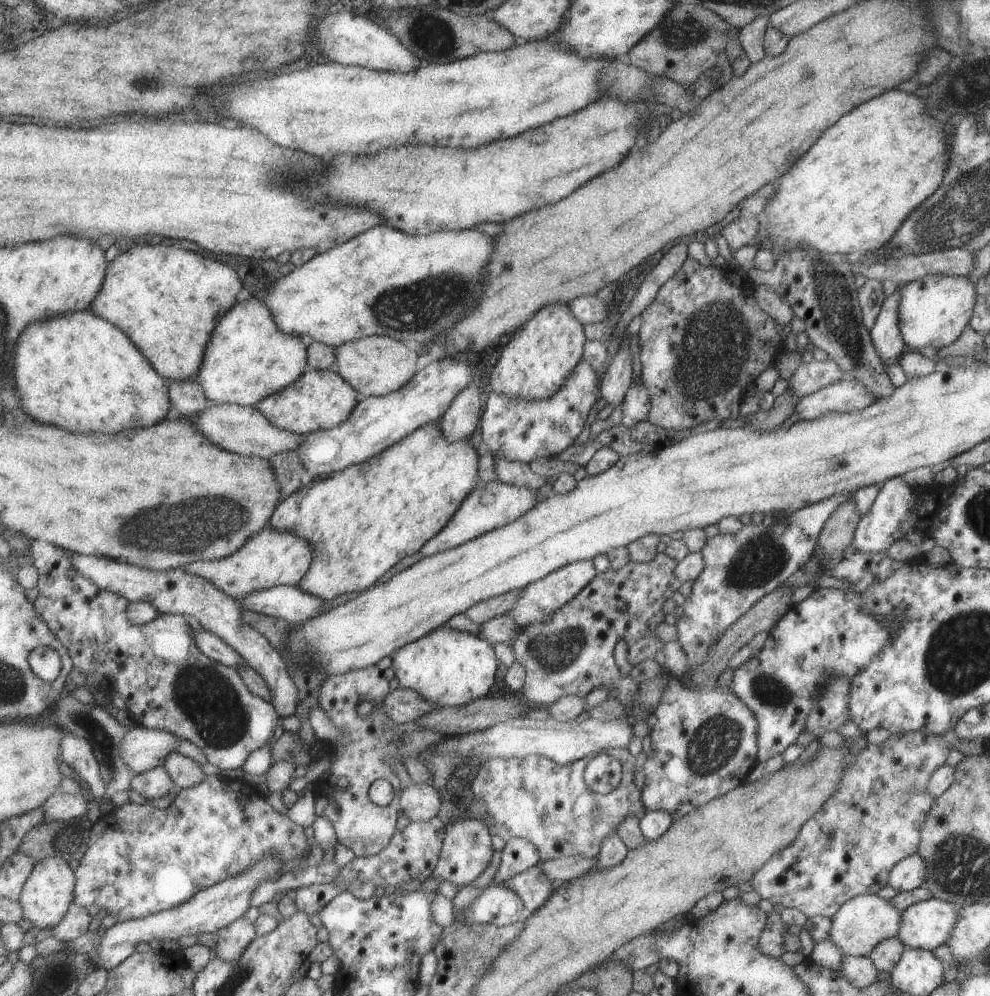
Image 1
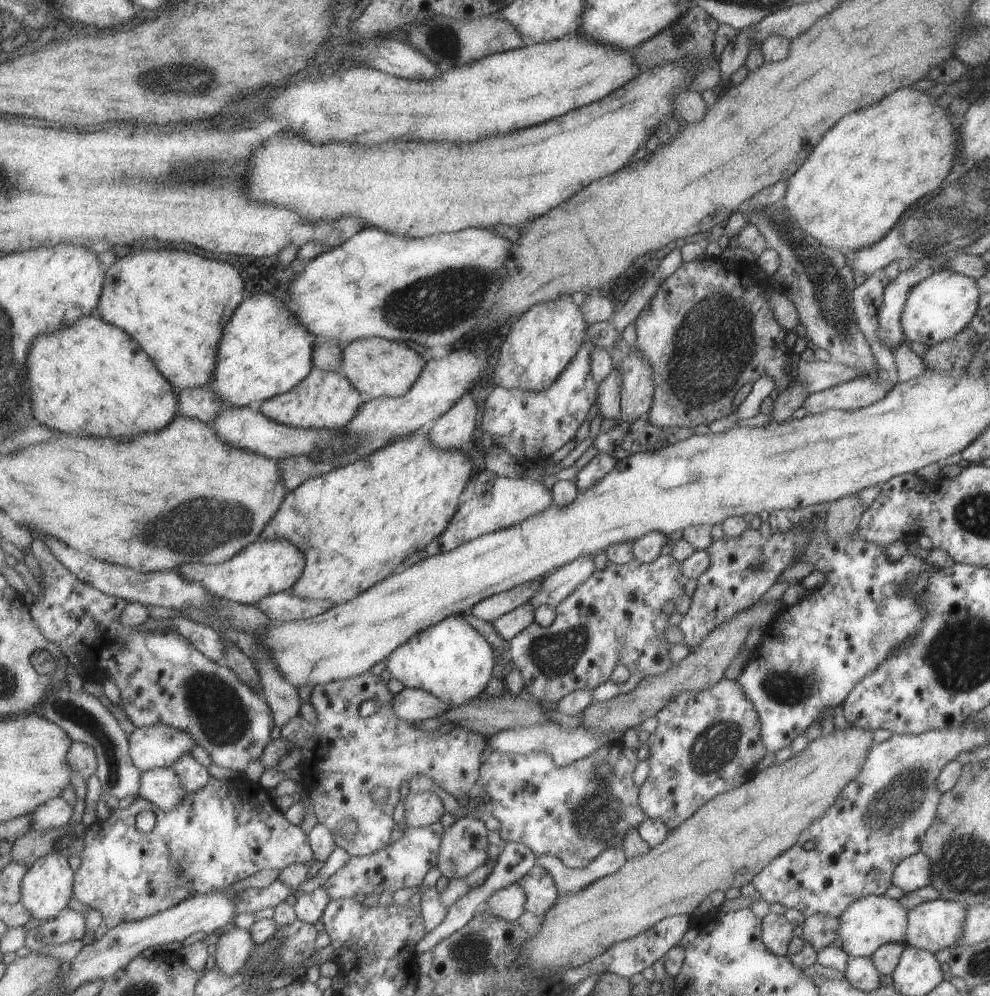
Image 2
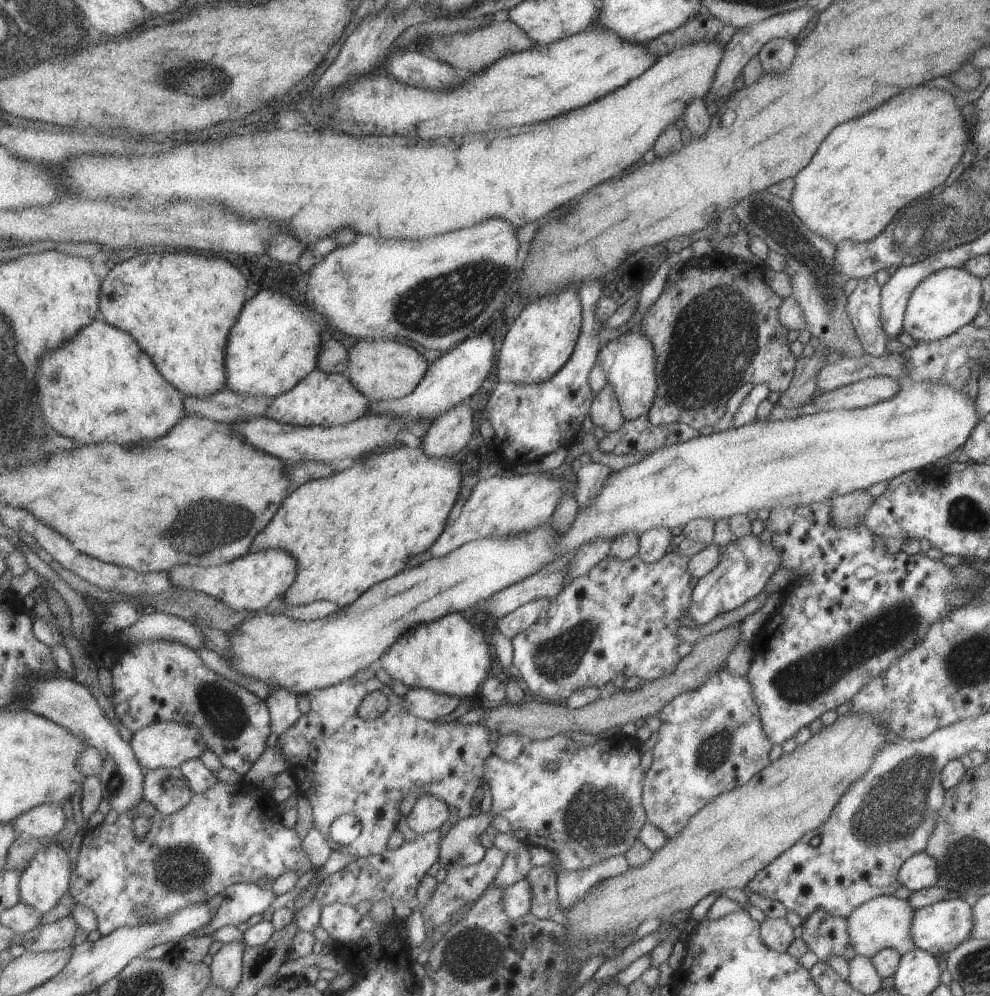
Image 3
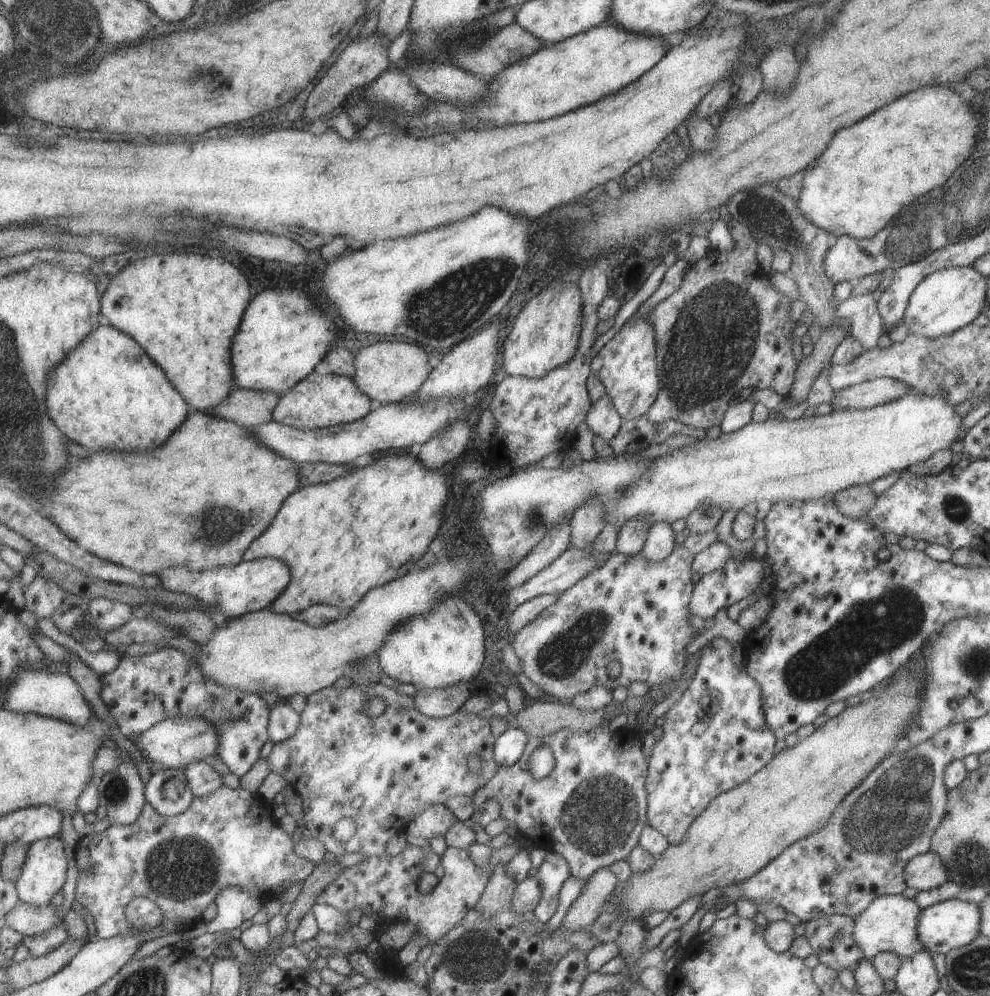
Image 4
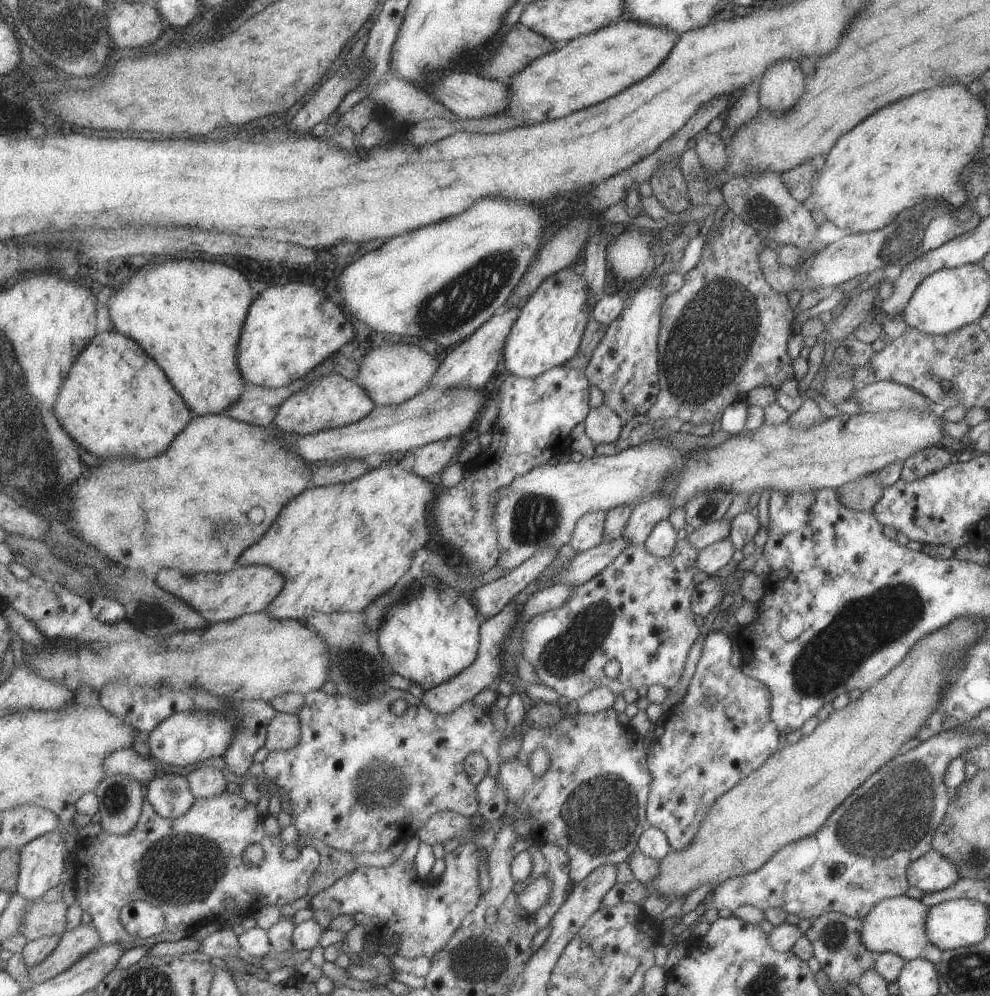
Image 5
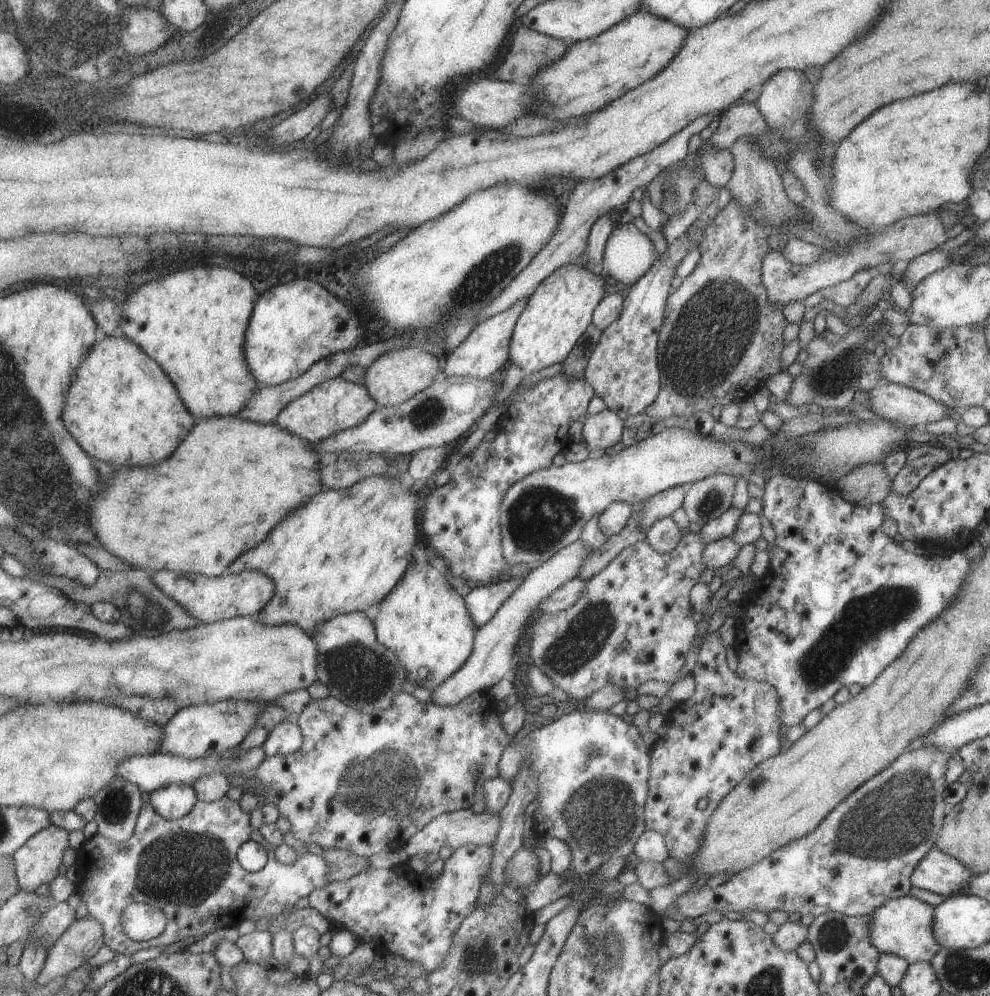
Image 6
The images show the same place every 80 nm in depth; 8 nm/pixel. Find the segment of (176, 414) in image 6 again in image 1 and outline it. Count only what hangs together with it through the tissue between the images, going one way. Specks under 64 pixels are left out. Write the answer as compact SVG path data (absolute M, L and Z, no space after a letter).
M70 312L42 323L33 323L21 335L16 350L17 384L27 412L39 422L65 428L69 432L123 432L131 428L158 425L174 416L169 380L152 365L141 349L116 324L91 312Z

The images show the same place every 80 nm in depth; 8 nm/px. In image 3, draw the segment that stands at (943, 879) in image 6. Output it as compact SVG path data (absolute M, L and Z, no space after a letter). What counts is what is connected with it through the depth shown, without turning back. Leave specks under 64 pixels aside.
M925 851L909 856L897 871L897 878L907 890L918 891L938 885L939 869L935 859Z

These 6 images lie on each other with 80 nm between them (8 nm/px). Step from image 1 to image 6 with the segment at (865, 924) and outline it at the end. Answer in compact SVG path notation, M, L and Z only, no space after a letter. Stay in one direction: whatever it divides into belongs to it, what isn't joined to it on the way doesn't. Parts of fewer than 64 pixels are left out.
M908 894L896 899L888 898L872 912L870 941L880 953L904 958L909 964L931 960L941 947L932 933L932 916L933 906Z

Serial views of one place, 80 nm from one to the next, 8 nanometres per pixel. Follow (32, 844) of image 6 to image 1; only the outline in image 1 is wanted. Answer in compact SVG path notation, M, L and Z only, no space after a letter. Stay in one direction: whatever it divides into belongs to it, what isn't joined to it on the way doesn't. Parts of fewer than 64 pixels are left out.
M49 857L40 860L35 865L35 870L25 883L21 893L20 903L25 913L25 918L30 920L33 926L39 928L53 928L59 926L67 912L74 904L76 888L76 870L69 866L68 861L61 857Z

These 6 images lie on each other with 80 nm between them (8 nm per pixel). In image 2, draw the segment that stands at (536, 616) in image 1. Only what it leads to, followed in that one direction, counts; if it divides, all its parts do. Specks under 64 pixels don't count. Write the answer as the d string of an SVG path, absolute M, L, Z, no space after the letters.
M597 553L582 554L548 573L542 580L540 591L536 594L536 604L555 606L560 600L563 600L595 570L593 558L596 555Z

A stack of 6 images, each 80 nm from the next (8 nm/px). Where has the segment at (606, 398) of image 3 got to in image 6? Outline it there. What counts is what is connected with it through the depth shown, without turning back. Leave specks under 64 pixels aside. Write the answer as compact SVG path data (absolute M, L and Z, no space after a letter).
M607 408L598 413L587 414L582 420L582 440L593 455L601 454L620 441L623 421L620 416Z

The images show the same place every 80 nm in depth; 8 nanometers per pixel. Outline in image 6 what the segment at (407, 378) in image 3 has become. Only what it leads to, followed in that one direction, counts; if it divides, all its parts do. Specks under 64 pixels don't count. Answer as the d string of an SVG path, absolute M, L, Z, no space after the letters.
M424 348L399 349L378 358L368 369L366 385L379 407L392 407L403 404L416 394L429 388L442 377L443 356L433 356Z

